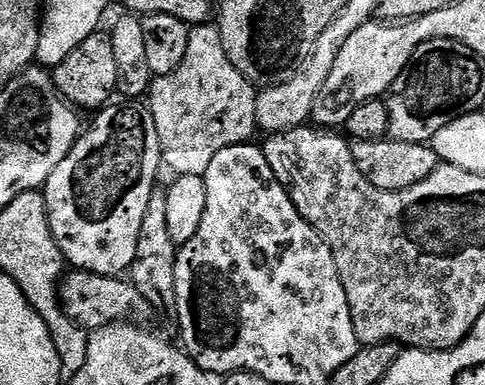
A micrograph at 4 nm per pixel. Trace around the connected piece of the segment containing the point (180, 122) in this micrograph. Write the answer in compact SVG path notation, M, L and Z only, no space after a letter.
M197 24L190 29L190 40L182 64L174 73L157 76L149 87L150 121L158 133L161 162L177 176L204 176L214 156L224 148L249 142L256 133L257 90L242 77L222 48L219 28L213 24Z

